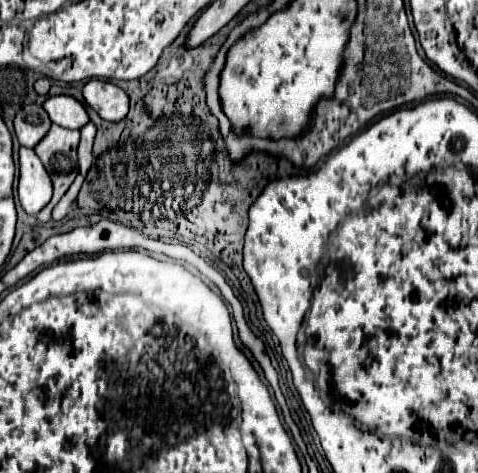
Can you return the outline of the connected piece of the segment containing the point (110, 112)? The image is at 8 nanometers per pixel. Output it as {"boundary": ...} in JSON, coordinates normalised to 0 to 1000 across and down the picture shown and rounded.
{"boundary":[[[190,167],[174,184],[178,218],[220,256],[253,256],[270,235],[270,205],[257,188],[228,171]]]}

